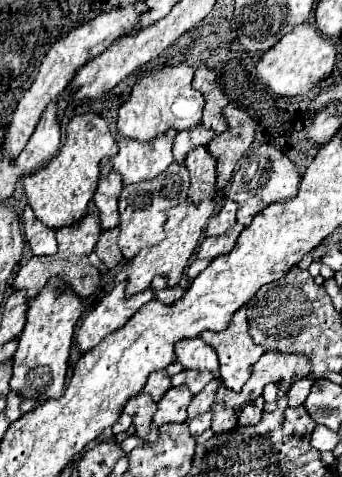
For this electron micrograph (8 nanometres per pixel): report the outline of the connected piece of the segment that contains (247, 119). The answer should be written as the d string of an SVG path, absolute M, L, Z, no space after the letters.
M228 104L224 108L224 116L228 120L228 130L224 134L216 134L214 140L208 144L208 152L218 160L216 190L222 190L230 182L236 162L252 144L256 132L256 122L242 108Z

